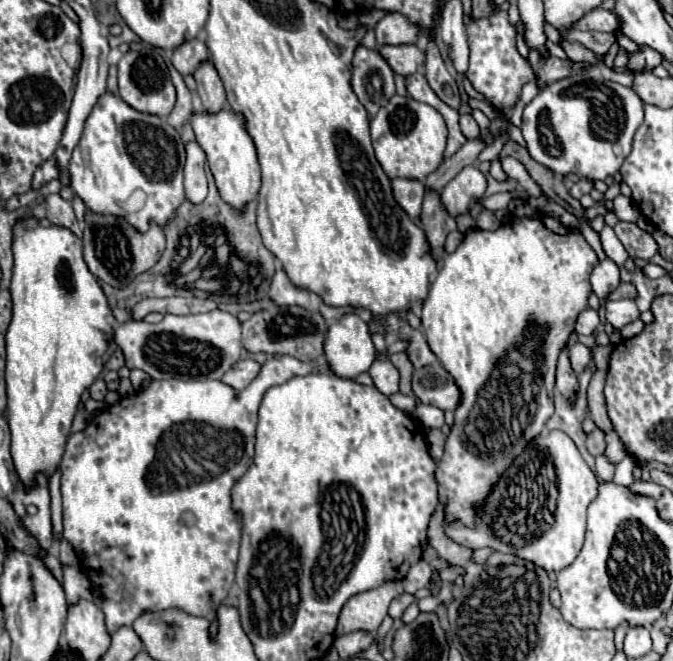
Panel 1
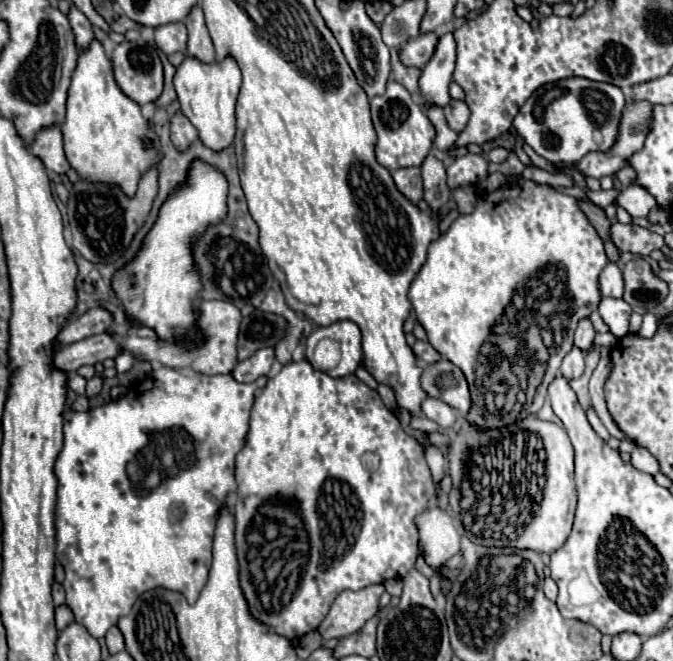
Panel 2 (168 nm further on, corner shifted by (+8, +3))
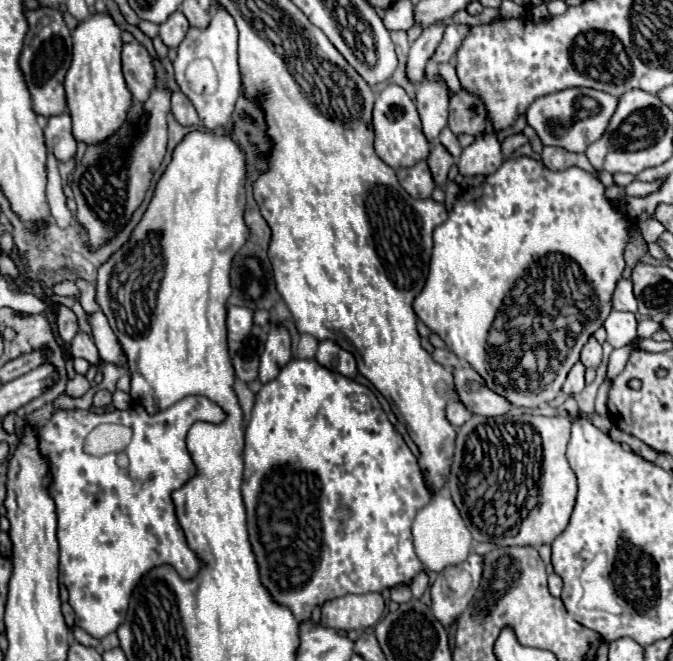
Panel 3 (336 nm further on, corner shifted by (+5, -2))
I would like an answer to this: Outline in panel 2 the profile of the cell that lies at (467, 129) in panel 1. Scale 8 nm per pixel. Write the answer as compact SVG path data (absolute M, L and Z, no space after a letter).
M451 99L451 103L445 107L445 117L447 123L453 131L461 133L469 121L469 107L465 105L465 101L455 101Z

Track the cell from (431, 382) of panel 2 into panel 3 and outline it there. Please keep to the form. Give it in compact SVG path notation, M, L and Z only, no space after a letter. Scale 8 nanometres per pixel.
M464 362L452 370L456 400L460 400L472 414L480 416L500 416L510 410L510 404L488 390L484 380Z

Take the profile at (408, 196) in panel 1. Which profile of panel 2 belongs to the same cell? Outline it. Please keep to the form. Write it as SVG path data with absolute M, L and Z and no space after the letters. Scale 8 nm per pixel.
M405 167L393 171L393 179L397 189L413 203L419 203L423 199L423 181L421 181L421 169L419 167Z

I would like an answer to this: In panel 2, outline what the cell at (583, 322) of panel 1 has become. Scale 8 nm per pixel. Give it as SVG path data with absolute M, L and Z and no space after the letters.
M583 319L583 321L579 323L577 331L575 331L575 345L577 345L581 351L585 351L585 349L589 349L589 347L593 345L593 337L595 337L595 329L593 329L591 321L589 321L589 319Z

